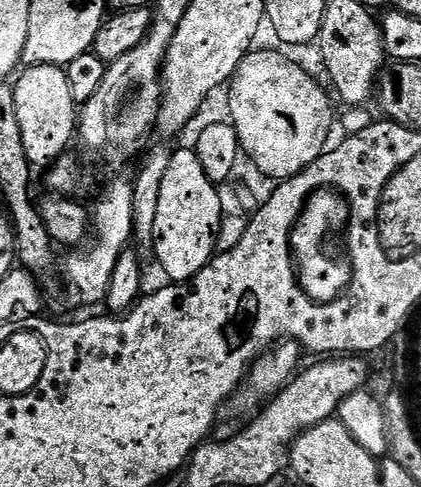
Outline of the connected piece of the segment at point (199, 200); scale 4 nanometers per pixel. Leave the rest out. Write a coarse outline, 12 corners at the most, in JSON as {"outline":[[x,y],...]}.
{"outline":[[195,149],[162,176],[155,261],[189,282],[217,253],[226,209]]}

